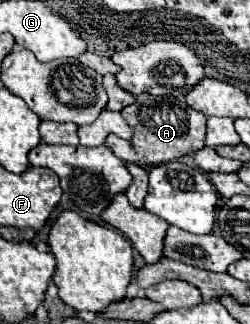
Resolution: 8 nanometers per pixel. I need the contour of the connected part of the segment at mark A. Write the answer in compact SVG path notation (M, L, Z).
M139 94L131 106L121 110L121 116L129 122L135 134L131 140L121 140L111 134L107 138L107 146L123 162L131 162L139 166L159 166L177 160L185 154L193 154L205 146L207 116L203 116L197 110L191 110L179 98Z

